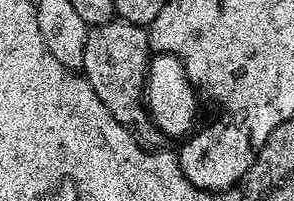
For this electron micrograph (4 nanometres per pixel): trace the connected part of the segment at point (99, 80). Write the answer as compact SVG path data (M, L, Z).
M112 18L105 24L88 27L81 72L87 77L89 86L93 86L97 98L105 102L105 110L109 110L109 114L113 114L121 126L130 128L144 145L159 146L165 136L155 127L145 107L147 68L152 56L151 38L144 25Z

